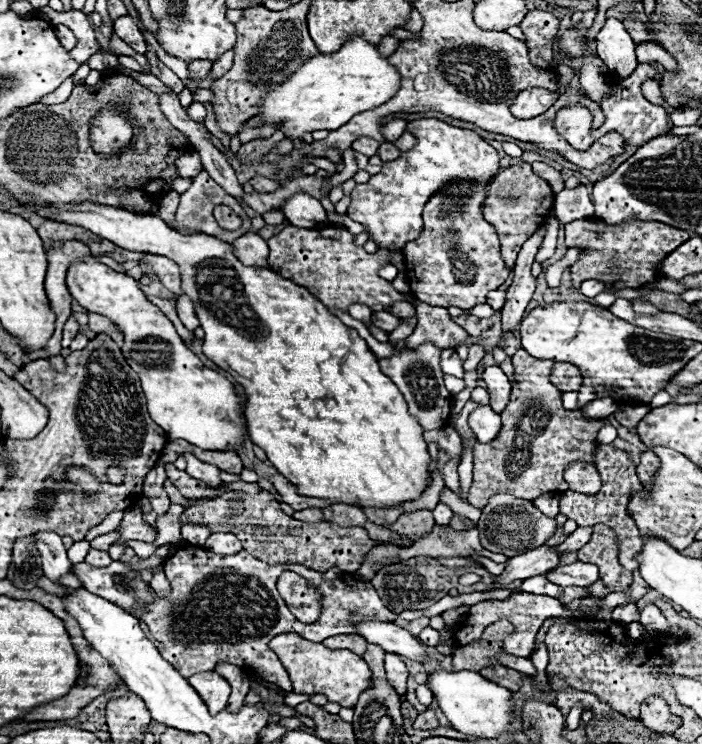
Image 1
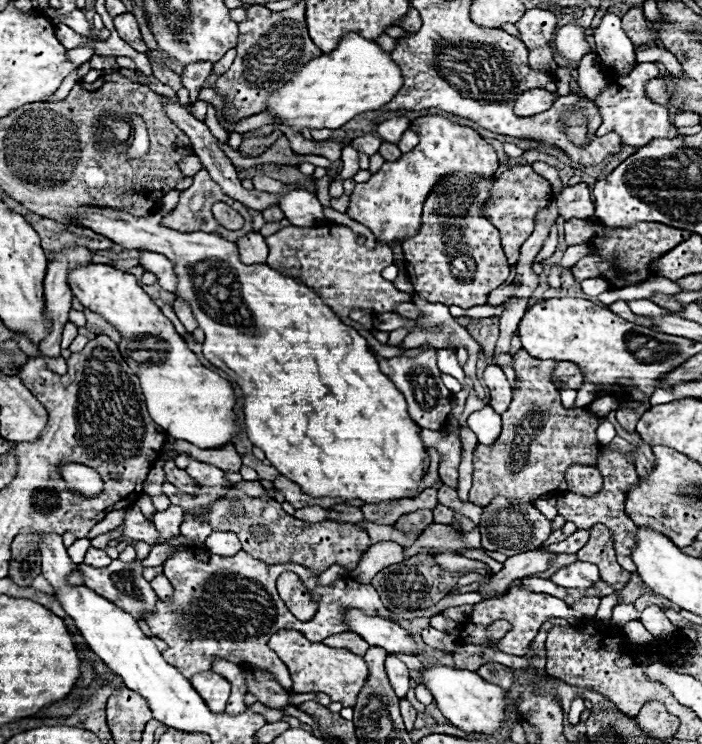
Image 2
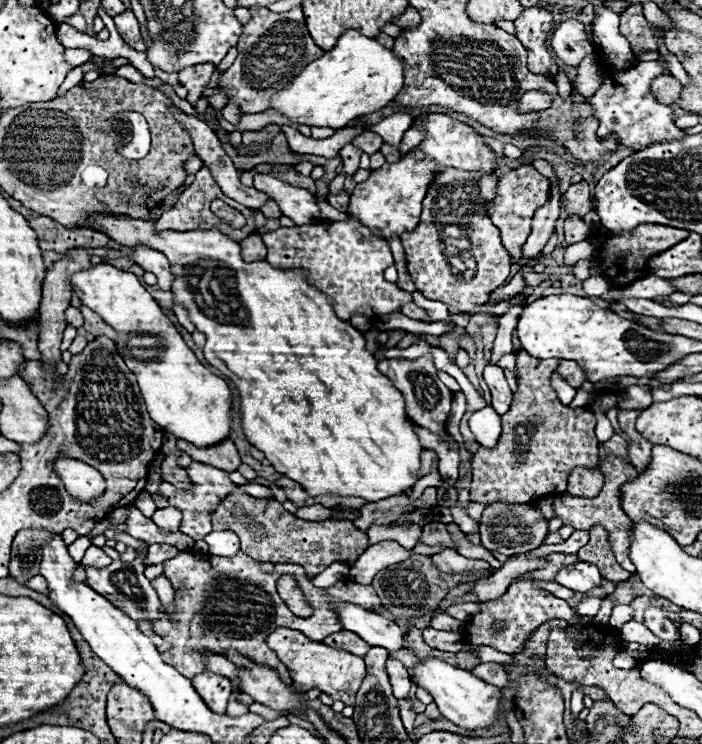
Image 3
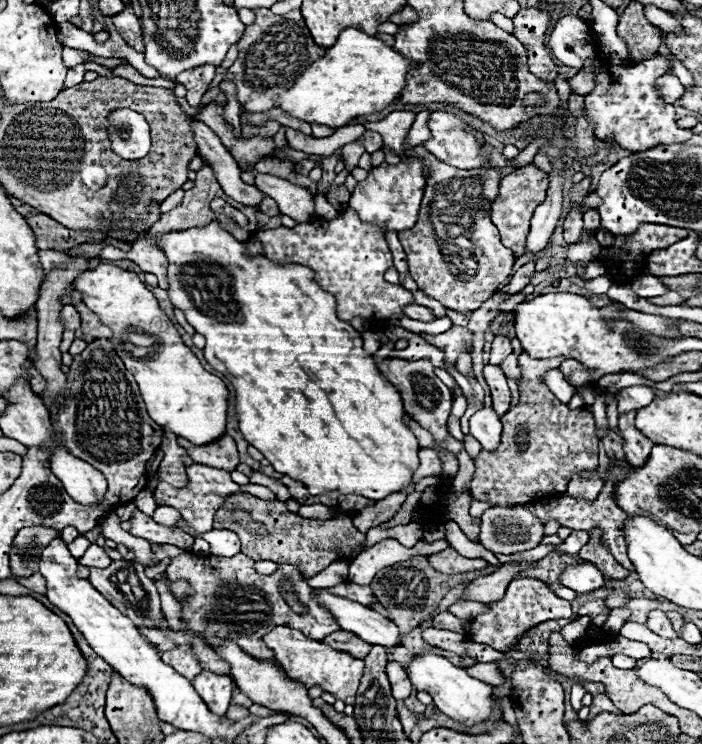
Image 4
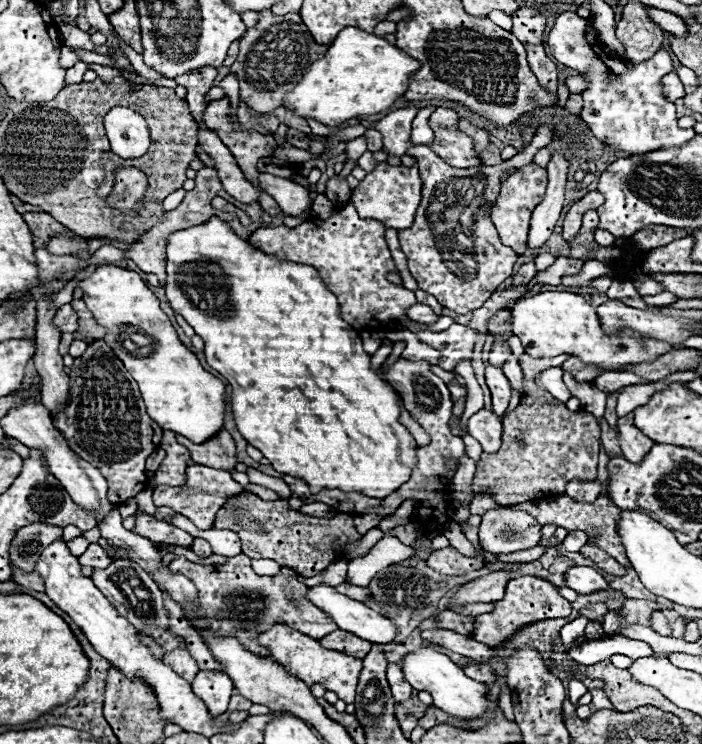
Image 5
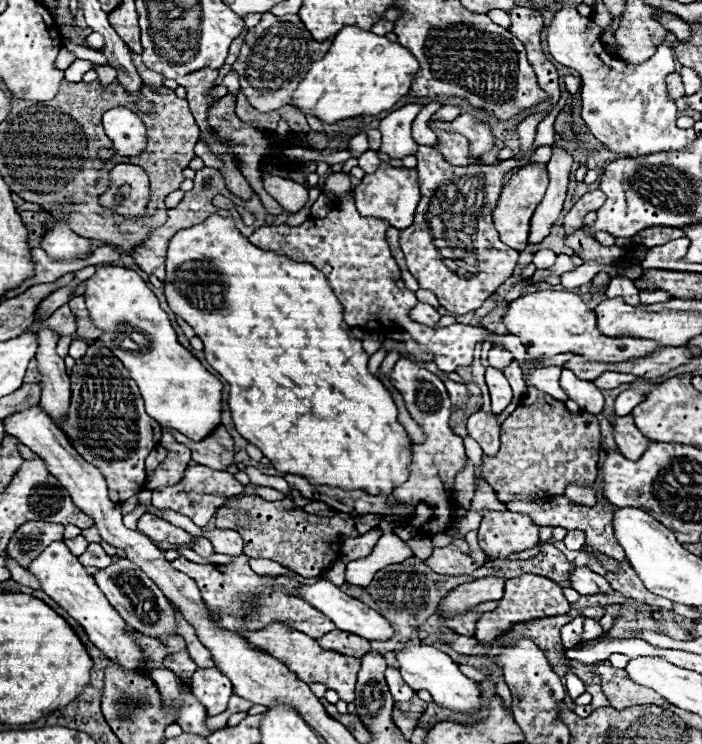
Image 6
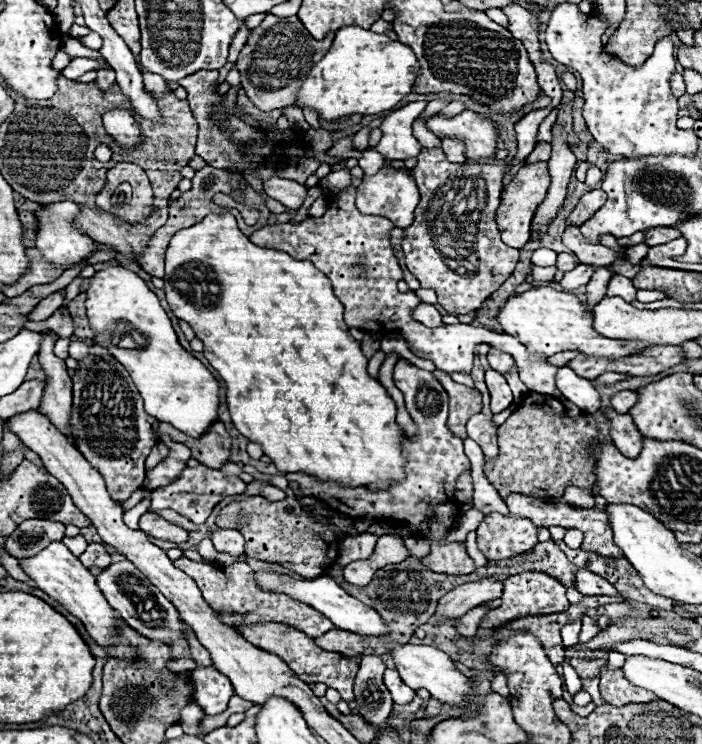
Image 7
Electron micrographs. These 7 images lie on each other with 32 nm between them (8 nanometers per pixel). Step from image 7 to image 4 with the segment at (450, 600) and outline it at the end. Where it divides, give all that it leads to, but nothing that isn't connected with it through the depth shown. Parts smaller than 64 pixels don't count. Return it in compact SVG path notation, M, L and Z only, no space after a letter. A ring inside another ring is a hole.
M526 560L506 562L494 574L472 580L462 594L462 600L476 600L476 602L482 602L482 604L500 600L504 596L506 588L508 588L508 582L512 582L512 576L520 574L522 570L526 570L528 566L534 566L534 564L536 562L526 562Z

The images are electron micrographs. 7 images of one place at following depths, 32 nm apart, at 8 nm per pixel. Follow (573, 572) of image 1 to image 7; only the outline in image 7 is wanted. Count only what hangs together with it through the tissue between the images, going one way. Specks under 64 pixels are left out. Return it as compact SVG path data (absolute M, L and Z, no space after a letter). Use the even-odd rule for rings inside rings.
M580 568L574 576L574 588L584 596L616 596L616 588L602 576Z

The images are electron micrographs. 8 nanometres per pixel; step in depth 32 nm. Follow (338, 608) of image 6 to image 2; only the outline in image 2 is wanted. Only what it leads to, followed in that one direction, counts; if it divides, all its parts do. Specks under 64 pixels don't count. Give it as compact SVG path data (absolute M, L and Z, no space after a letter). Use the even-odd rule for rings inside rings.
M348 608L346 622L352 632L360 634L370 646L380 646L390 654L408 654L418 656L418 646L412 640L410 632L400 628L392 620L382 620L378 616L366 616L360 610Z

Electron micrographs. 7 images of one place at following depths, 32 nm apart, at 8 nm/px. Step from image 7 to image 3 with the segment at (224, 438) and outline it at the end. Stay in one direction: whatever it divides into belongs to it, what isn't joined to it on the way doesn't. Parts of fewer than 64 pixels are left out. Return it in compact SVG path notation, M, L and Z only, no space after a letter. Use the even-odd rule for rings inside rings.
M178 440L176 448L190 454L192 460L196 460L196 462L210 464L210 466L216 466L216 468L226 470L226 472L236 472L238 466L242 464L232 440L224 440L222 444L210 446L210 448L196 448L194 444L190 444L186 440Z

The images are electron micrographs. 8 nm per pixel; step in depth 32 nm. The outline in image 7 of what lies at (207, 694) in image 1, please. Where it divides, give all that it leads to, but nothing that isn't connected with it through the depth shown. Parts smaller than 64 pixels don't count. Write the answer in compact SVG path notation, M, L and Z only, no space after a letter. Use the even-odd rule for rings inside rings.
M214 666L196 668L192 672L192 684L194 698L202 706L204 714L216 716L228 708L228 700L234 694L234 688L230 680L224 674L220 674Z

